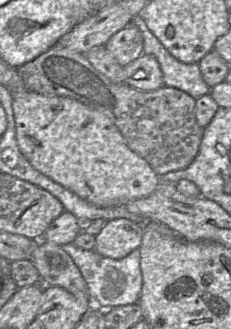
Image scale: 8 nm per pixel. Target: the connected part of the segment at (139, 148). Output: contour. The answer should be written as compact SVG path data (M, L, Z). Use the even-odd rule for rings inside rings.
M53 46L33 61L16 69L28 91L72 98L107 116L117 126L128 147L146 160L158 176L187 168L198 154L204 129L196 121L196 100L184 91L167 86L155 91L141 91L125 83L115 83L97 71L84 54L59 46Z

